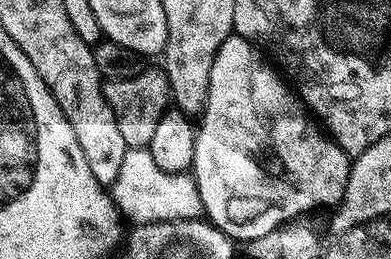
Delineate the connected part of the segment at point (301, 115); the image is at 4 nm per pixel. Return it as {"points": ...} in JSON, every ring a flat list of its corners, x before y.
{"points":[[233,33,229,35,226,41,222,41,222,45,214,57,214,65,210,65,208,100,198,119,196,144,194,145,194,161,192,162,192,170,190,172,193,179,196,180,198,193,201,195,203,214,206,216,207,222,211,223,213,227,217,227,219,231,227,233,229,239,233,241,239,241,239,239,244,239,243,241,257,239,265,233,266,224,264,224,264,219,276,219,272,221,292,221,297,217,307,216,304,214,307,211,314,210,315,207,335,208,336,204,340,202,341,197,344,195,349,166,350,156,331,137,321,130,317,120,306,110,295,90,281,78,275,66,265,62,261,52,257,50,249,39,244,39,241,35]]}

